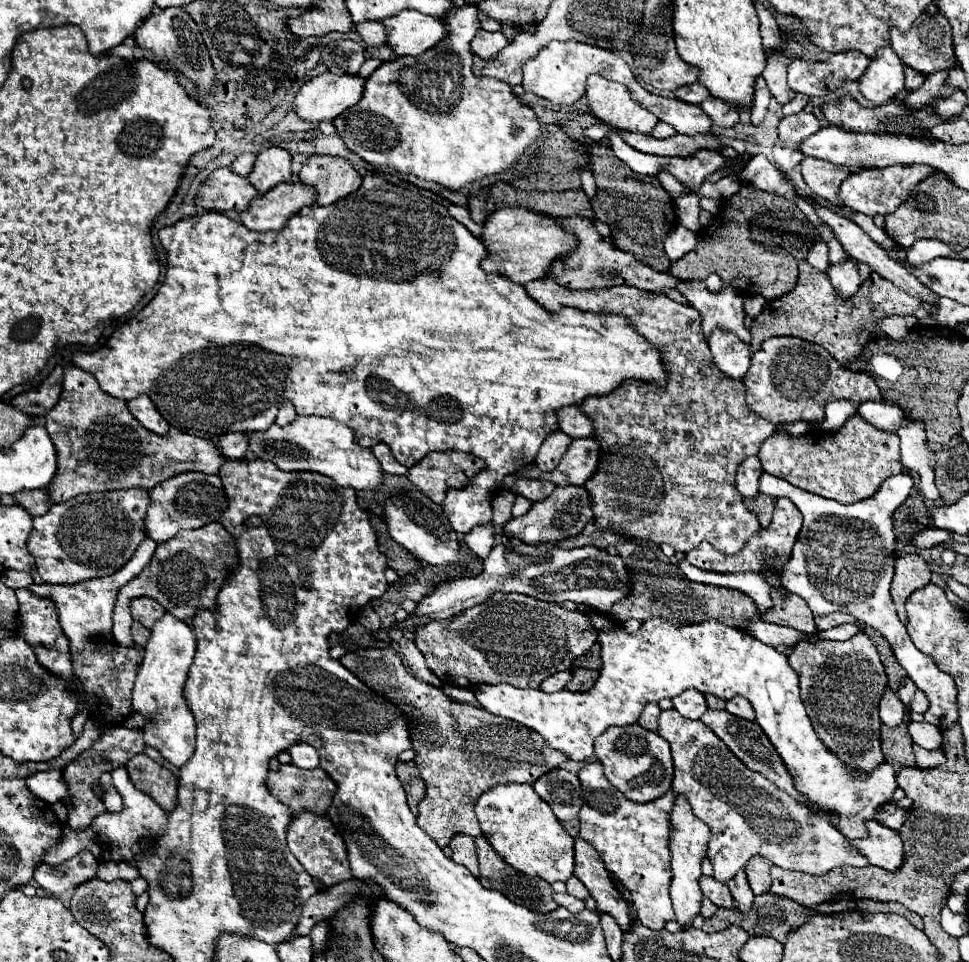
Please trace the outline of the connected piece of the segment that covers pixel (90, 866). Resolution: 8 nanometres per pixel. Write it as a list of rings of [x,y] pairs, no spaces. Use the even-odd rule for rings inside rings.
[[[83,851],[59,867],[51,867],[45,863],[37,865],[33,879],[47,893],[61,895],[63,891],[71,887],[79,887],[81,883],[93,879],[95,873],[97,873],[97,859],[89,851]]]

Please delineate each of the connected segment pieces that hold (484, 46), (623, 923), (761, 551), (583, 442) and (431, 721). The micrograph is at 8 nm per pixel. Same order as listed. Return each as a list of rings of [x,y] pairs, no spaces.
[[[479,29],[477,37],[471,41],[471,49],[473,49],[473,53],[479,55],[481,59],[491,61],[493,57],[497,57],[497,53],[499,53],[503,47],[507,47],[507,43],[509,43],[509,41],[505,39],[505,35],[503,35],[501,31],[489,33],[489,31]]]
[[[581,837],[575,839],[575,877],[589,889],[601,913],[611,915],[623,931],[631,929],[633,921],[629,915],[629,905],[609,879],[609,871],[605,869],[601,857],[597,857],[595,849]]]
[[[779,497],[777,505],[775,505],[775,513],[773,513],[773,519],[771,519],[771,525],[767,529],[759,529],[759,533],[755,533],[747,543],[745,547],[737,553],[737,555],[721,555],[713,545],[709,543],[701,543],[697,545],[695,549],[691,549],[689,553],[685,553],[685,559],[701,569],[707,569],[707,571],[717,571],[717,573],[735,573],[735,571],[755,571],[755,573],[773,573],[773,575],[779,575],[783,571],[783,565],[789,561],[791,557],[791,549],[793,549],[793,543],[797,541],[797,535],[799,535],[799,529],[801,529],[801,523],[803,523],[803,517],[801,517],[801,511],[793,505],[793,501],[785,499],[785,497]]]
[[[573,439],[561,465],[553,473],[535,473],[533,477],[553,481],[555,485],[585,485],[597,471],[599,453],[601,445],[597,439]]]
[[[393,647],[387,649],[359,649],[353,653],[345,653],[339,659],[349,671],[355,673],[357,679],[361,679],[369,689],[373,689],[375,693],[383,695],[385,699],[389,699],[393,705],[397,705],[407,717],[409,717],[409,735],[411,735],[411,743],[413,743],[413,751],[415,751],[415,765],[419,769],[421,779],[425,781],[427,787],[427,795],[423,797],[423,801],[419,803],[419,815],[417,815],[417,825],[421,829],[427,831],[427,835],[439,845],[439,847],[447,847],[451,837],[457,833],[463,835],[471,835],[477,837],[481,835],[481,827],[479,821],[475,817],[475,801],[477,797],[491,789],[493,785],[505,785],[505,783],[535,783],[541,775],[549,773],[551,769],[557,769],[563,761],[567,761],[569,757],[565,757],[563,751],[551,749],[545,739],[535,733],[533,729],[515,723],[511,719],[503,719],[497,717],[485,709],[473,707],[469,703],[457,703],[451,701],[441,689],[423,683],[421,679],[413,677],[401,663],[397,651]]]

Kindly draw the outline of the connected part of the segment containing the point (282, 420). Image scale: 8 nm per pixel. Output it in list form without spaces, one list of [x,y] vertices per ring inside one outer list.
[[[283,401],[283,405],[279,407],[279,413],[277,413],[275,423],[277,423],[277,425],[281,425],[281,427],[285,427],[285,425],[289,425],[295,417],[297,417],[297,413],[295,413],[293,405],[291,405],[289,401]]]

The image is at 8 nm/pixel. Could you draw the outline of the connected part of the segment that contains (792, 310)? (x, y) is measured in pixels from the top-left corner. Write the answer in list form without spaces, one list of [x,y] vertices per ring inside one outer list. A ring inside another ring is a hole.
[[[817,239],[811,247],[807,261],[801,261],[799,265],[799,281],[791,293],[785,293],[783,297],[775,301],[767,301],[759,317],[751,325],[751,347],[757,351],[761,343],[773,335],[795,335],[805,341],[817,343],[825,347],[841,365],[853,361],[861,353],[861,347],[871,337],[883,337],[883,333],[875,327],[879,319],[891,317],[891,315],[911,315],[915,309],[919,309],[921,301],[899,287],[895,287],[891,281],[885,281],[879,273],[871,271],[871,275],[861,283],[861,287],[851,295],[847,301],[843,301],[829,277],[827,277],[827,245],[823,239]],[[813,267],[815,269],[813,269]],[[871,331],[871,335],[869,335]]]

